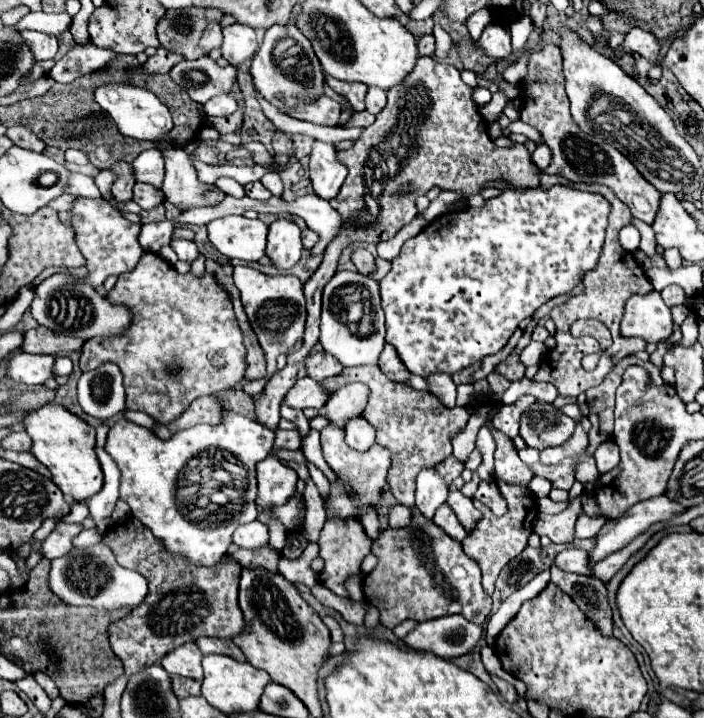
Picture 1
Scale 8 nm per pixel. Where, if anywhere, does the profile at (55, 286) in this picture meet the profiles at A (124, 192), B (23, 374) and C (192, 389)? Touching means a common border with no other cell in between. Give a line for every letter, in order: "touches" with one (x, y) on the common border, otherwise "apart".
A: apart
B: apart
C: touches (124, 330)

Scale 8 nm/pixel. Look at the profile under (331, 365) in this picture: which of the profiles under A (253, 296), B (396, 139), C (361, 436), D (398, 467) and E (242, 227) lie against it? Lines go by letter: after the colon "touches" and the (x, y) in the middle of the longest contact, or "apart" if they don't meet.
A: apart
B: touches (305, 364)
C: apart
D: touches (332, 375)
E: apart

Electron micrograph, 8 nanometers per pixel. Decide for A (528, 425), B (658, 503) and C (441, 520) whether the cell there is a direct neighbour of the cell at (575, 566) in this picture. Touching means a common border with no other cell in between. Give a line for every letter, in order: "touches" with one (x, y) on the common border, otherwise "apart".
A: apart
B: touches (588, 560)
C: apart

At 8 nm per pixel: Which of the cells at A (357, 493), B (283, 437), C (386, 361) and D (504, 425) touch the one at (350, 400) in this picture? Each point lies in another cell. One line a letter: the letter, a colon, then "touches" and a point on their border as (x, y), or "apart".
A: touches (337, 425)
B: apart
C: apart
D: apart

